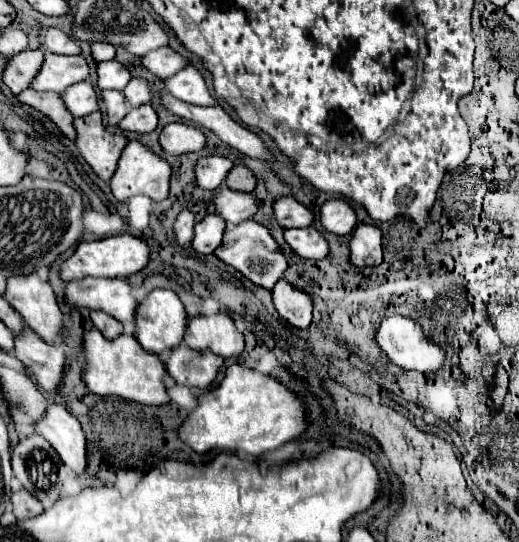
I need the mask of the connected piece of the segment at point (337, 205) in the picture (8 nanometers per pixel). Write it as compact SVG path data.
M331 199L319 209L319 223L323 231L333 235L349 235L355 229L355 211L345 199Z

